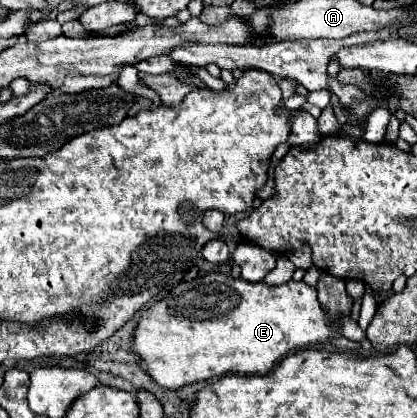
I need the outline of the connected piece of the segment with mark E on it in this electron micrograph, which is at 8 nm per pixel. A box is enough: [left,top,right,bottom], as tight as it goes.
[132,274,366,390]

